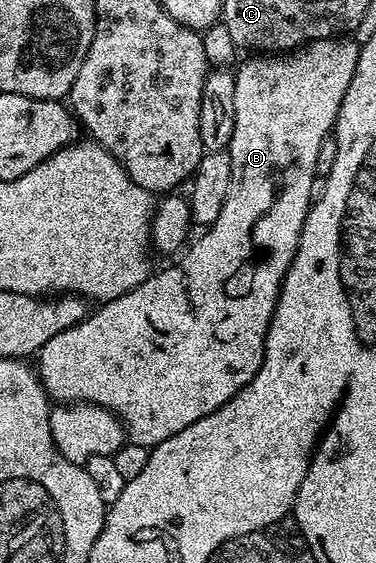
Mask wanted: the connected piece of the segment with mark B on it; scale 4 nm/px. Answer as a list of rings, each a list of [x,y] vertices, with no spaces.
[[[341,35],[337,38],[327,37],[321,41],[309,41],[307,45],[302,45],[295,51],[285,52],[283,55],[252,55],[249,56],[252,57],[249,61],[239,62],[241,65],[240,69],[235,70],[236,82],[234,83],[234,107],[236,108],[234,135],[227,147],[232,178],[230,191],[226,195],[226,203],[222,203],[222,212],[218,214],[218,219],[214,219],[212,226],[201,232],[204,234],[196,242],[193,240],[187,246],[188,254],[181,259],[180,265],[172,265],[161,273],[153,272],[137,289],[126,291],[126,295],[113,301],[103,302],[99,307],[93,308],[83,321],[79,321],[66,331],[58,331],[58,335],[54,335],[54,339],[50,339],[50,343],[46,343],[40,349],[38,354],[40,384],[53,402],[100,405],[103,409],[109,409],[111,413],[119,417],[127,440],[131,444],[133,441],[134,444],[141,445],[144,451],[148,451],[153,445],[170,439],[170,435],[178,435],[178,431],[190,427],[190,423],[198,423],[198,419],[218,411],[222,403],[226,403],[235,393],[242,391],[242,387],[251,383],[254,375],[258,375],[262,367],[266,331],[270,327],[270,319],[274,315],[280,298],[284,276],[300,246],[300,232],[304,230],[306,215],[312,208],[310,185],[318,175],[316,171],[318,147],[322,147],[322,143],[333,132],[336,116],[344,102],[346,87],[350,87],[350,79],[358,67],[359,54],[360,45],[355,40]]]

